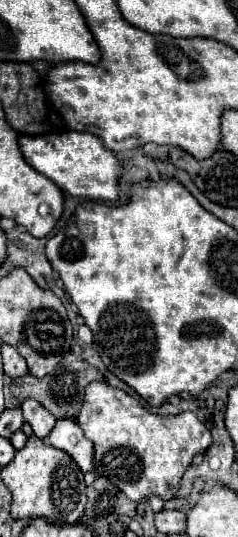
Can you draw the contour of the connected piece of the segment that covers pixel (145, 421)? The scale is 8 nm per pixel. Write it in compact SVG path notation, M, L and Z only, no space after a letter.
M96 381L86 387L84 405L76 423L94 443L96 473L124 491L130 501L150 495L164 501L174 499L194 455L206 453L206 449L212 445L210 429L192 411L178 417L154 415L146 411L138 399L122 389L110 387L106 381Z

